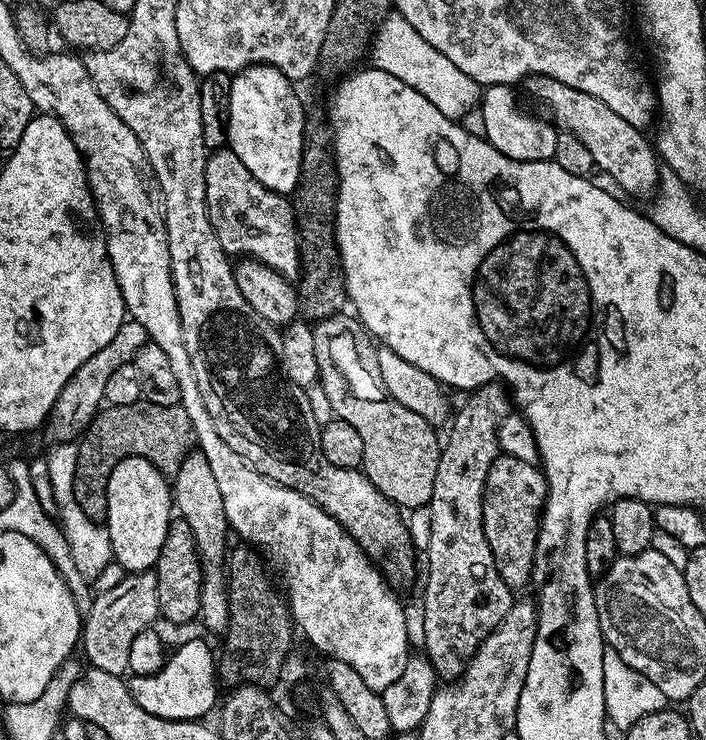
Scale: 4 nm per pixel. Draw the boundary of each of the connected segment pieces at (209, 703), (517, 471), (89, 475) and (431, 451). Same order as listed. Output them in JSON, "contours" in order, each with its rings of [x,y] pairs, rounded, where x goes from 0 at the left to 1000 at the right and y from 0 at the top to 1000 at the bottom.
{"contours":[[[[266,865],[249,882],[239,885],[234,891],[232,899],[227,901],[218,911],[207,911],[205,914],[187,914],[180,920],[181,936],[190,943],[190,949],[195,954],[201,954],[201,959],[207,959],[207,965],[218,965],[218,970],[229,970],[231,973],[269,973],[283,976],[290,972],[289,966],[295,961],[305,958],[309,951],[309,941],[306,946],[306,930],[309,931],[309,892],[295,877],[295,870],[289,865]]],[[[710,614],[694,630],[694,641],[688,646],[686,658],[686,677],[683,678],[683,705],[688,732],[694,738],[694,749],[700,749],[700,765],[717,786],[717,792],[735,797],[754,781],[754,755],[759,753],[759,722],[765,718],[765,700],[771,689],[771,680],[776,672],[776,653],[769,636],[751,624],[739,624],[738,619]]],[[[198,539],[184,549],[143,550],[112,591],[109,634],[105,638],[103,668],[122,697],[137,705],[153,700],[153,653],[167,624],[180,616],[249,616],[259,619],[273,609],[275,585],[263,554],[254,546],[218,549],[218,543]]],[[[499,424],[469,427],[452,434],[445,443],[445,478],[450,478],[452,523],[459,523],[456,535],[465,539],[472,551],[475,566],[496,570],[501,581],[507,581],[513,592],[513,614],[516,624],[513,636],[524,651],[552,678],[568,689],[576,686],[599,688],[615,668],[615,641],[620,641],[620,619],[626,604],[625,591],[618,591],[619,580],[603,565],[586,559],[586,554],[575,554],[569,543],[558,543],[547,527],[547,516],[541,516],[541,500],[535,500],[534,466],[528,455],[517,446],[508,431]]]]}

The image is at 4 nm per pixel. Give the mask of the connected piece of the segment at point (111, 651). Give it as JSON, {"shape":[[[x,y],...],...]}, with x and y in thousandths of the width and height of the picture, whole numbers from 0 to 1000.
{"shape":[[[220,772],[183,773],[171,777],[171,784],[166,789],[159,789],[143,805],[137,804],[116,838],[116,881],[125,889],[125,897],[139,905],[150,905],[150,911],[161,911],[174,915],[181,908],[184,895],[184,872],[190,862],[195,862],[198,854],[211,853],[215,843],[227,832],[224,819],[224,786]]]}

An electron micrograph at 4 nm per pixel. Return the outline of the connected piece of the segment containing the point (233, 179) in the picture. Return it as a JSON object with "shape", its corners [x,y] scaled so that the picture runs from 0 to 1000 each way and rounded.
{"shape":[[[319,197],[305,201],[292,219],[292,278],[303,316],[314,327],[314,338],[326,349],[350,349],[371,354],[380,362],[394,365],[405,377],[418,380],[425,372],[425,323],[419,315],[419,291],[407,264],[382,257],[343,224],[337,208]]]}

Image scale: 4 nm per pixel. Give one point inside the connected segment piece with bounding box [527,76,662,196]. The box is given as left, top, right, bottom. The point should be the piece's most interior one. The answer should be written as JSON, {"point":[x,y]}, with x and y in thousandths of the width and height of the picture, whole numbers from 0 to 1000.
{"point":[878,203]}

